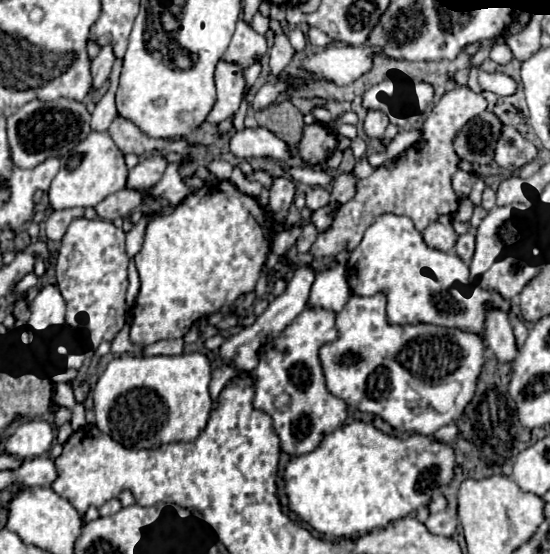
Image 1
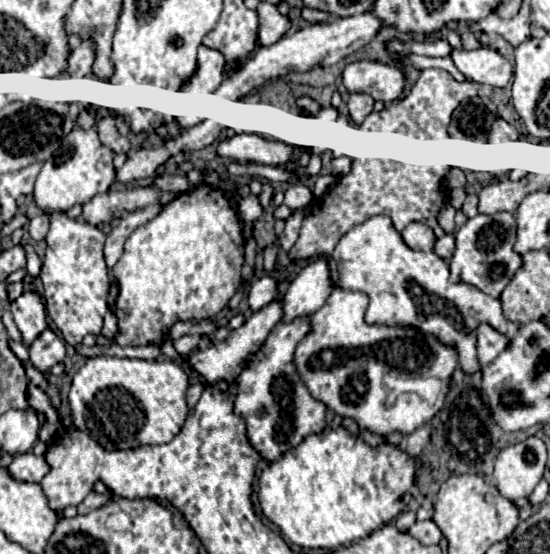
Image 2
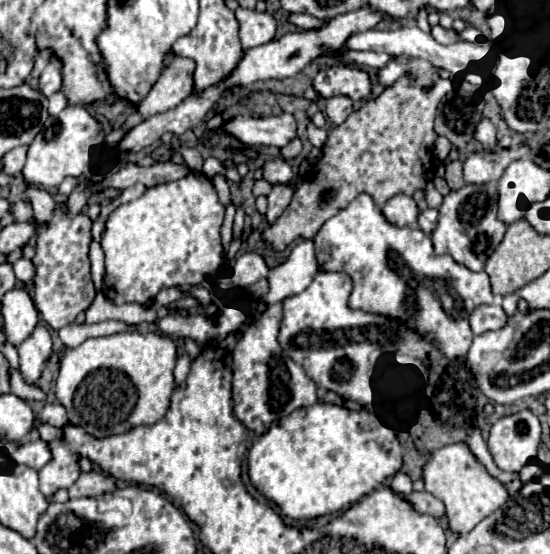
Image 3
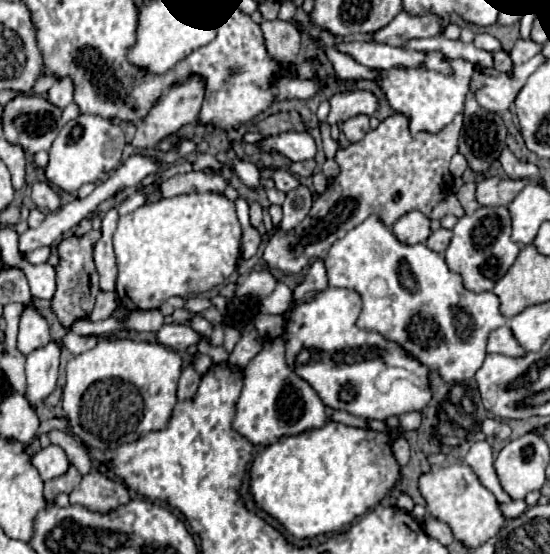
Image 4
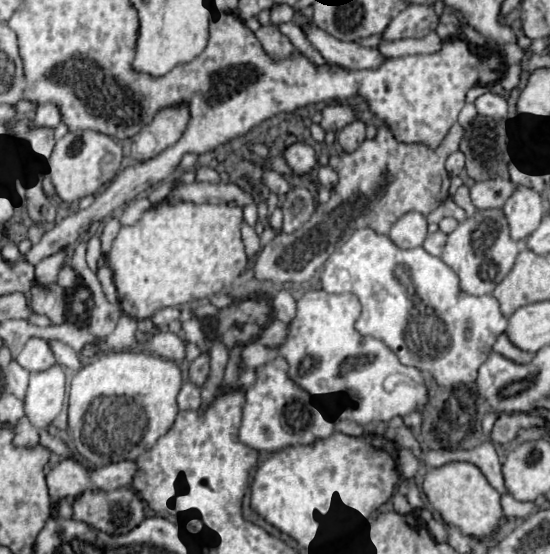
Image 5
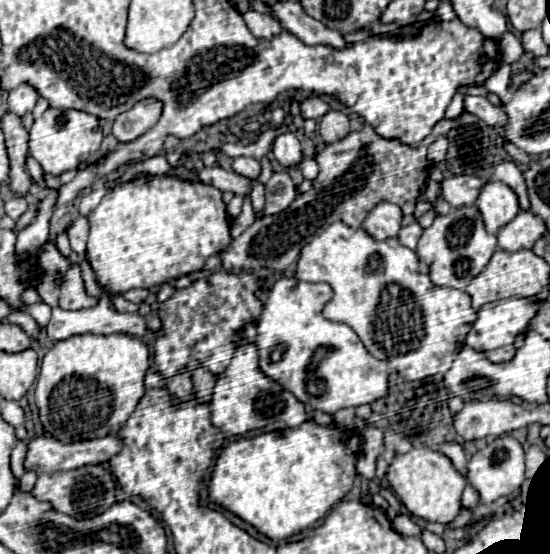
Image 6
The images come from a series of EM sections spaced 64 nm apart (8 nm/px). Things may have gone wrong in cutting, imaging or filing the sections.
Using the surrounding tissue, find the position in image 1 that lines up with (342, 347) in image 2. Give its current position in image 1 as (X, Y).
(360, 352)

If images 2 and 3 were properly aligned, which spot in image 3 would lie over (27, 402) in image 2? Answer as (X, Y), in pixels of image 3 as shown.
(19, 393)

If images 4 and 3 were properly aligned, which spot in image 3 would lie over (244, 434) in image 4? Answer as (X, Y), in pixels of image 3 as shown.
(236, 422)

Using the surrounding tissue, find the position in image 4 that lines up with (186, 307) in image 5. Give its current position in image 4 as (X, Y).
(183, 297)

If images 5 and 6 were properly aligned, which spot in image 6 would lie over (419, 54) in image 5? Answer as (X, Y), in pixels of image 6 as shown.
(404, 44)

